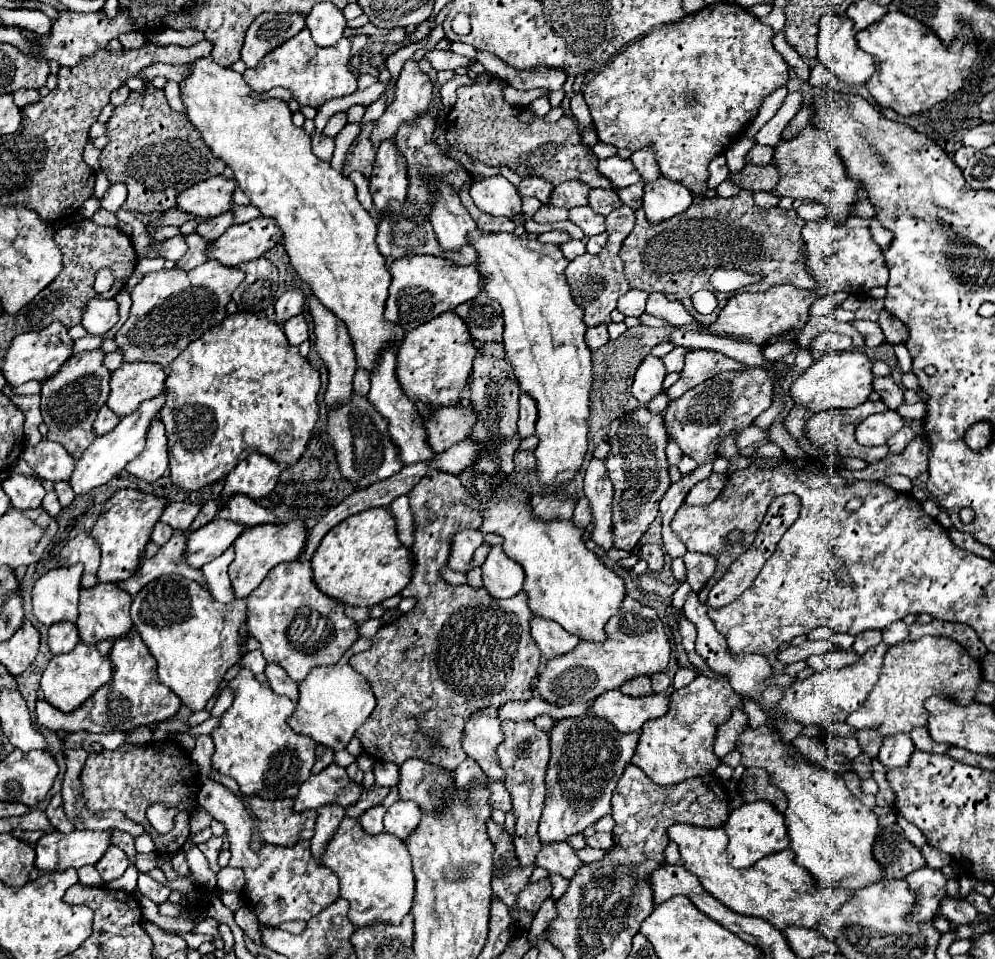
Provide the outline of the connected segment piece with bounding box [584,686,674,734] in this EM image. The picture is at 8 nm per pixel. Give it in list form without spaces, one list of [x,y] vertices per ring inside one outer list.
[[[670,686],[662,694],[654,694],[646,698],[632,698],[632,696],[622,694],[620,690],[606,690],[594,702],[590,702],[590,708],[584,716],[598,716],[614,724],[614,728],[618,728],[618,732],[624,732],[624,734],[640,732],[640,728],[648,720],[654,720],[668,710],[672,692],[674,688]]]

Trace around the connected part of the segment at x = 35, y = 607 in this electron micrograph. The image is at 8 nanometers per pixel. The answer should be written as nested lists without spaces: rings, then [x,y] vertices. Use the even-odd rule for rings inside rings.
[[[82,564],[54,568],[34,584],[32,612],[44,626],[52,626],[62,620],[76,622],[82,570]]]

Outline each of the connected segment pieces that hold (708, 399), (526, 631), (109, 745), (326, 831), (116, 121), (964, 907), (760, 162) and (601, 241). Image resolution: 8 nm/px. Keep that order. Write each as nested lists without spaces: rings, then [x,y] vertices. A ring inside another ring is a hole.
[[[746,366],[742,372],[718,374],[696,388],[688,390],[686,396],[674,400],[666,408],[666,426],[670,436],[680,444],[682,452],[692,456],[698,464],[714,458],[716,444],[730,432],[742,430],[754,422],[772,404],[774,374],[762,368]]]
[[[430,470],[430,476],[422,476],[422,480],[410,490],[408,500],[414,516],[412,552],[416,556],[416,566],[412,580],[402,594],[416,598],[416,606],[398,620],[384,624],[376,632],[374,646],[370,650],[350,658],[350,666],[370,682],[376,696],[376,708],[372,716],[358,728],[356,738],[360,738],[364,752],[374,760],[400,766],[410,758],[420,758],[440,764],[446,770],[454,770],[466,758],[460,740],[464,724],[474,712],[480,708],[502,706],[508,700],[532,698],[530,682],[540,664],[540,652],[530,636],[530,620],[534,614],[530,612],[526,592],[520,592],[508,600],[496,600],[490,598],[484,588],[476,590],[468,584],[450,586],[442,578],[442,570],[448,568],[450,540],[454,538],[454,532],[482,526],[482,514],[466,502],[468,492],[454,474]],[[430,512],[436,516],[434,520],[428,518]]]
[[[110,732],[106,734],[89,733],[83,742],[82,748],[92,752],[92,743],[98,742],[107,750],[115,750],[118,746],[125,744],[125,739],[131,733],[128,732]]]
[[[338,804],[318,808],[316,830],[310,840],[310,852],[318,864],[322,864],[322,852],[326,852],[326,844],[334,838],[334,832],[338,830],[342,818],[344,818],[344,810]]]
[[[150,84],[146,86],[146,94],[132,92],[128,100],[114,110],[106,122],[108,144],[100,154],[100,166],[108,180],[112,184],[126,184],[126,206],[144,214],[174,208],[176,196],[182,190],[218,176],[226,168],[226,164],[210,152],[186,116],[170,108],[164,90],[152,88]]]
[[[944,896],[940,900],[940,906],[938,906],[938,912],[948,918],[954,926],[960,926],[960,924],[970,924],[974,920],[974,916],[978,914],[976,908],[966,902],[966,900],[960,900],[960,898],[952,898],[952,896]]]
[[[754,144],[754,148],[746,154],[746,164],[754,164],[754,166],[766,166],[772,160],[774,150],[770,146],[760,146]]]
[[[604,232],[592,236],[592,238],[588,240],[588,244],[586,244],[586,250],[588,250],[590,254],[598,254],[598,252],[606,246],[606,240],[608,240],[608,236],[606,236]]]

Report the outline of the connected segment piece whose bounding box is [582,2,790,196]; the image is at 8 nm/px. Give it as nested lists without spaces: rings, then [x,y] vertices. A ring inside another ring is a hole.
[[[734,2],[708,4],[702,10],[684,16],[674,24],[664,24],[634,40],[608,66],[594,74],[582,88],[590,106],[598,140],[616,148],[638,150],[652,146],[656,150],[660,172],[682,182],[694,196],[702,196],[708,186],[708,164],[740,136],[758,114],[762,100],[788,84],[790,66],[772,46],[774,30],[762,24],[746,8]]]

